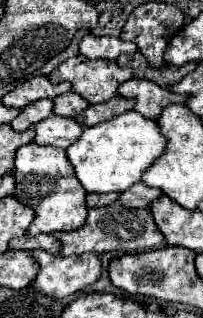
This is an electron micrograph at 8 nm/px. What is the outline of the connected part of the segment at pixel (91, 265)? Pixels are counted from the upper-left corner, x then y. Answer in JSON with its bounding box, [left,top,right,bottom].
[32,250,102,298]

